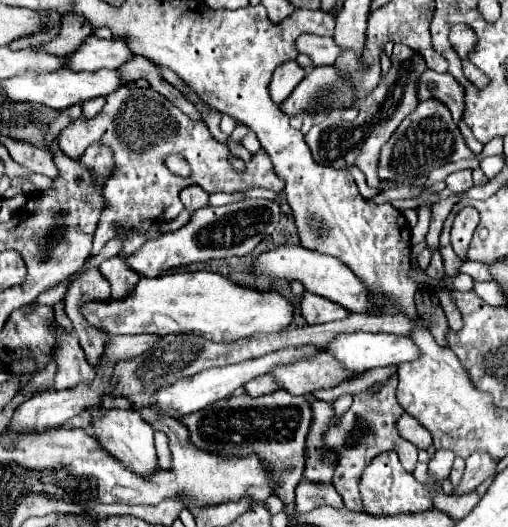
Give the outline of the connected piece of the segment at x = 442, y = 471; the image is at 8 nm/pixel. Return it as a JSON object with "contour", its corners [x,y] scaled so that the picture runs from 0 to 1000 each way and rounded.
{"contour":[[[862,854],[858,865],[843,877],[843,899],[858,915],[858,922],[870,922],[870,915],[886,903],[894,877],[894,861],[882,854]]]}

